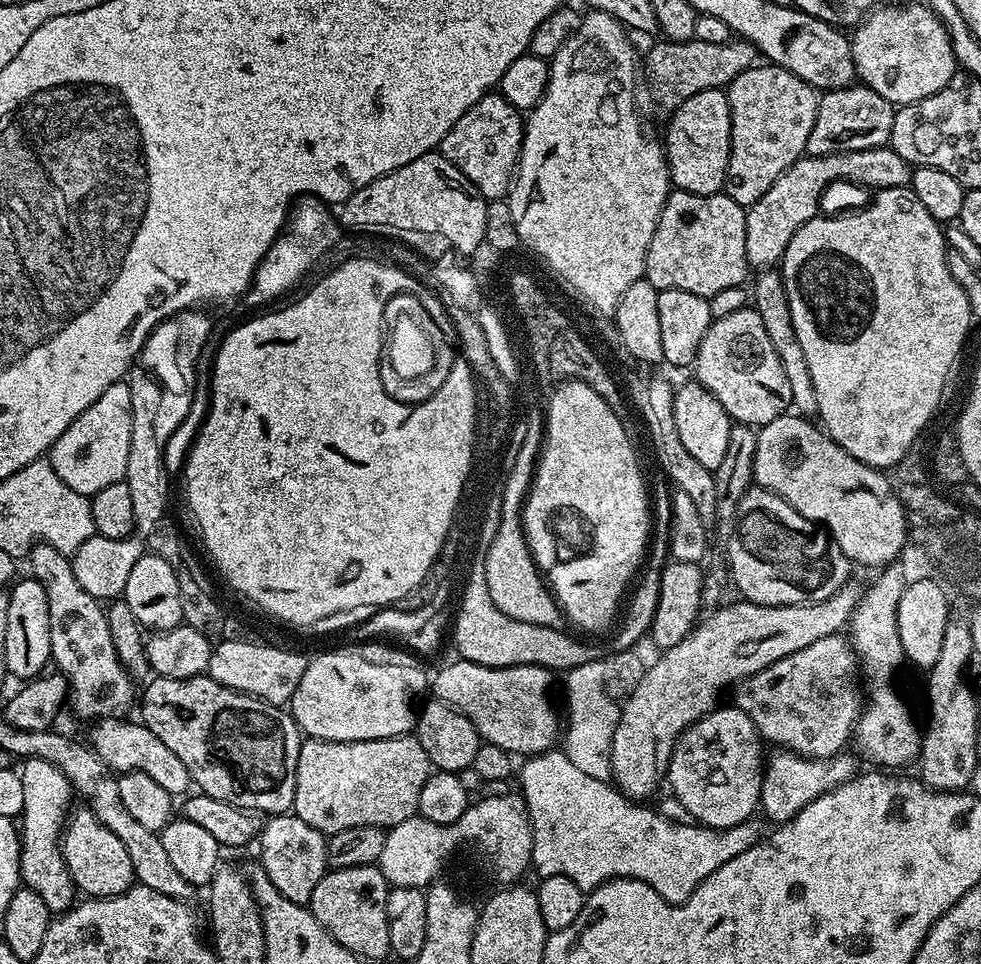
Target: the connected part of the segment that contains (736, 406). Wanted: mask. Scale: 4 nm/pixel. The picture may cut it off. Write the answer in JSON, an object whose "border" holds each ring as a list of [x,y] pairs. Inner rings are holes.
{"border":[[[752,306],[713,319],[706,338],[702,338],[694,371],[701,387],[722,402],[726,414],[737,424],[769,424],[785,415],[792,403],[790,382],[786,382],[782,362],[778,362],[778,354],[774,354],[774,345],[766,335],[766,326],[762,326],[762,318]]]}

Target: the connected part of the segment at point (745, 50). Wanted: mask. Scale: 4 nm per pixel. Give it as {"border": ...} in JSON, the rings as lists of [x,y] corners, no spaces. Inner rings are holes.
{"border":[[[695,38],[674,42],[664,40],[659,42],[648,53],[642,56],[642,76],[648,79],[652,87],[652,96],[656,104],[665,114],[675,112],[686,98],[694,98],[698,90],[727,89],[729,84],[738,78],[748,68],[757,63],[758,53],[756,47],[749,40],[739,38],[729,39],[722,44],[702,42]]]}

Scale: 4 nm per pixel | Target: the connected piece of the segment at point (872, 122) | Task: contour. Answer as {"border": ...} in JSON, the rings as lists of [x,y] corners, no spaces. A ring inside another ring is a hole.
{"border":[[[857,82],[851,88],[833,88],[820,96],[814,130],[810,130],[809,156],[829,156],[839,152],[870,150],[885,147],[891,141],[896,108],[889,100],[874,90]]]}

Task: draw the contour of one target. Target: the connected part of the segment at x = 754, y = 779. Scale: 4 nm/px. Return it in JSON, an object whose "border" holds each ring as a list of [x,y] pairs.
{"border":[[[718,706],[694,722],[676,740],[672,756],[666,769],[666,784],[672,787],[676,800],[689,812],[693,821],[706,828],[733,828],[757,815],[760,808],[760,791],[764,781],[766,752],[760,749],[762,737],[754,722],[742,709],[735,706]]]}

